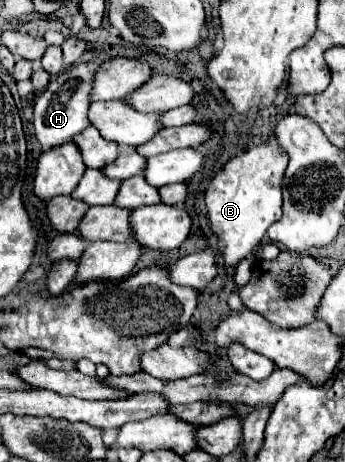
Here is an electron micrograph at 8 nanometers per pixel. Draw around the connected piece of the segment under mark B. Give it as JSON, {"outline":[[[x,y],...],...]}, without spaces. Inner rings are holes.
{"outline":[[[268,138],[262,146],[256,146],[252,150],[242,152],[240,156],[234,156],[228,160],[222,170],[216,172],[216,176],[208,182],[204,190],[204,202],[206,202],[206,216],[210,230],[218,236],[220,252],[224,258],[226,268],[236,268],[236,264],[252,254],[260,240],[264,238],[270,224],[280,220],[282,216],[282,172],[286,170],[288,156],[280,148],[276,148],[276,138]]]}

